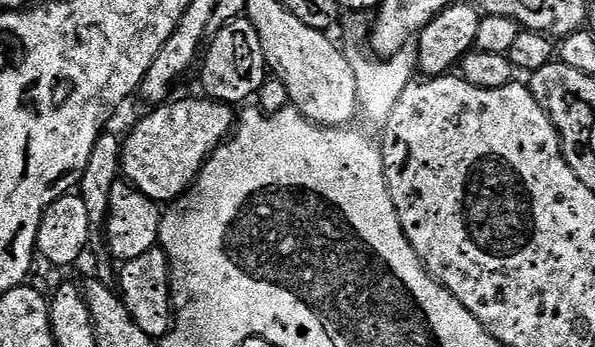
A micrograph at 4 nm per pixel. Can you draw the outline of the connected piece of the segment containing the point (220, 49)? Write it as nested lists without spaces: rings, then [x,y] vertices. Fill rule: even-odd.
[[[243,16],[221,26],[213,35],[208,49],[205,51],[206,63],[202,66],[202,86],[215,102],[235,104],[250,98],[266,82],[268,67],[264,48],[260,44],[260,36],[249,18]]]

